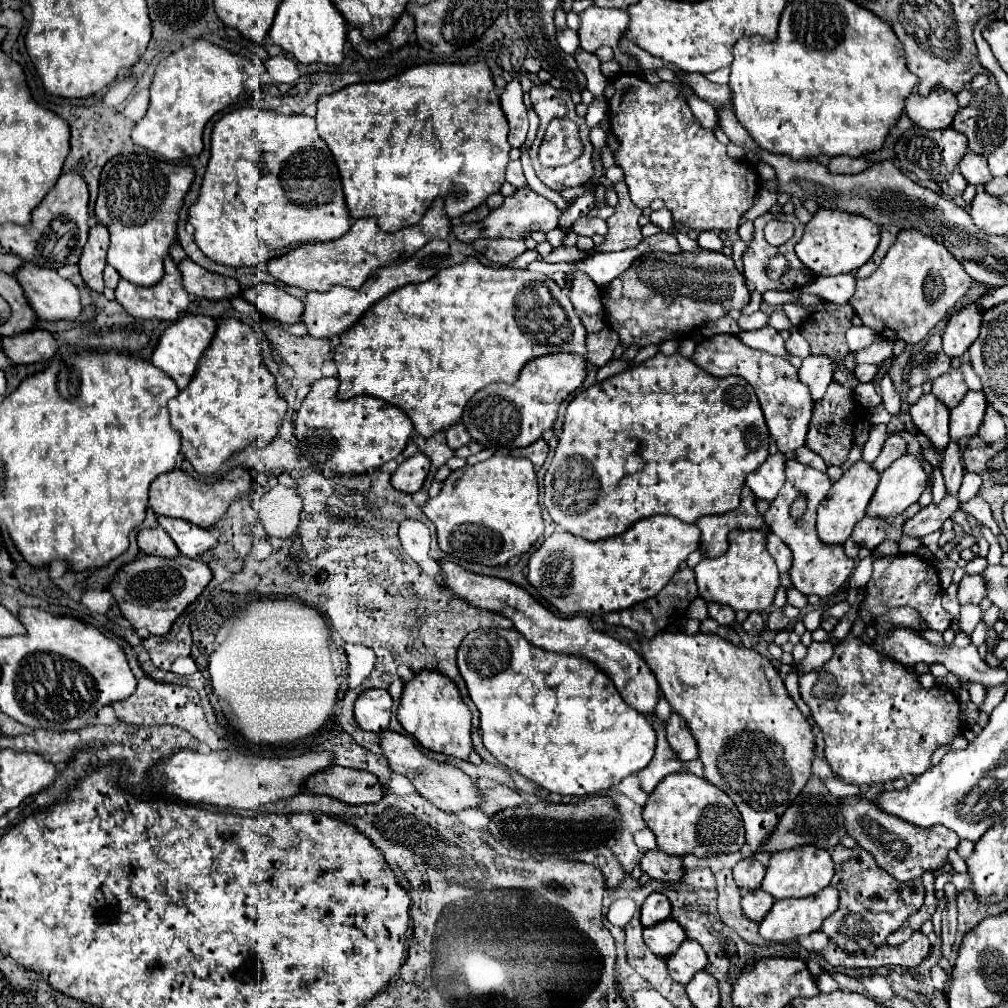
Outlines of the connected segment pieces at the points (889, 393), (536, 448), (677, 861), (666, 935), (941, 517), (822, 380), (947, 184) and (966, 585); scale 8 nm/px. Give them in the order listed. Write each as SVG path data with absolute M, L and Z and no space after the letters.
M889 378L881 380L881 398L883 398L883 404L885 404L887 412L891 416L897 416L899 410L901 410L901 398L895 392L895 386L893 386L893 382Z
M539 438L535 444L531 444L527 448L515 448L515 450L511 450L511 456L529 458L535 464L535 468L541 468L541 464L547 458L547 442L543 438Z
M659 848L655 850L647 850L639 862L641 870L659 882L667 882L667 884L677 884L683 876L683 860L681 856L673 856L667 854Z
M667 918L667 920L643 930L643 940L645 940L647 948L659 958L671 956L671 952L675 952L675 948L679 948L679 944L685 938L687 936L685 936L683 928L673 918Z
M945 496L943 502L939 506L929 504L925 510L921 510L919 514L915 514L913 518L909 518L903 526L903 534L913 536L913 538L921 538L927 536L935 530L941 530L943 522L959 508L959 500L955 496Z
M807 356L803 360L803 366L799 368L799 380L811 390L811 400L823 398L829 382L833 380L835 364L837 362L829 356Z
M955 170L955 172L951 174L951 178L941 184L941 190L943 190L943 194L957 196L957 194L963 194L965 186L967 186L967 180L959 174L959 170Z
M965 574L959 582L959 602L961 604L979 604L981 598L987 594L987 588L983 584L983 576L979 574Z

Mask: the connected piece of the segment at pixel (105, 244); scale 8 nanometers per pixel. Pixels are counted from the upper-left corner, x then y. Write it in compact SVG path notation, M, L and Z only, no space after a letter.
M97 224L89 230L89 240L83 248L79 268L85 284L95 290L103 292L103 268L105 268L105 254L109 248L109 230L103 224Z

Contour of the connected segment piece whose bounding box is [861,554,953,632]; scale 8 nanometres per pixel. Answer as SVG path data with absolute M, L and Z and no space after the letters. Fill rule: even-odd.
M903 554L903 556L895 556L895 558L873 560L873 578L867 582L867 596L861 604L861 608L867 608L875 618L879 618L881 614L889 612L891 608L913 606L927 620L931 630L945 632L951 626L953 618L941 606L941 596L943 596L943 588L941 588L939 574L937 574L935 566L927 560L917 558L917 556L911 556L911 554L905 556ZM869 590L873 590L873 594Z

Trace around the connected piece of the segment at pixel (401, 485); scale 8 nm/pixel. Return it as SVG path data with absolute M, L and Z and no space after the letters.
M415 454L407 460L403 460L399 464L399 468L391 474L391 484L393 488L401 490L401 492L407 492L407 494L413 494L417 490L421 490L427 474L429 474L429 458L425 454Z

